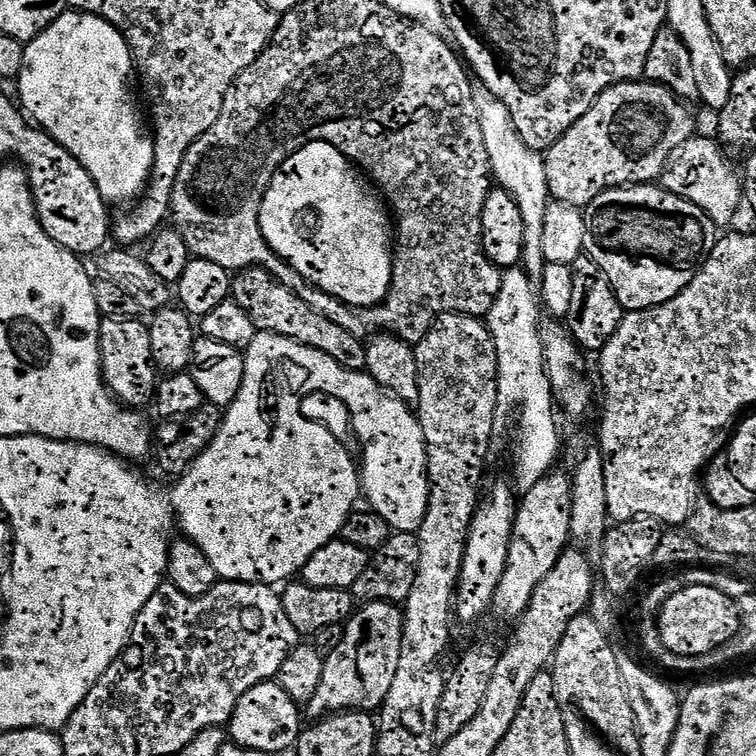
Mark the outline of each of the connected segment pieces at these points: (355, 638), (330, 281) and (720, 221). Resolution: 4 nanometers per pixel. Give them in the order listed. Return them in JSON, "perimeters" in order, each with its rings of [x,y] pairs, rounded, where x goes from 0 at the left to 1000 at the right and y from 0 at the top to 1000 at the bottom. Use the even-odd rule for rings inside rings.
{"perimeters":[[[[487,796],[478,804],[481,806],[478,810],[475,806],[454,827],[455,843],[450,853],[430,866],[426,902],[421,902],[415,923],[405,933],[406,940],[422,950],[462,942],[496,943],[508,930],[511,918],[516,918],[516,907],[521,907],[534,832],[530,806],[512,796]]],[[[410,188],[378,209],[349,258],[344,298],[354,324],[384,353],[450,401],[492,407],[512,397],[521,337],[515,276],[488,234],[442,193]]],[[[917,177],[907,188],[902,188],[902,193],[886,204],[881,220],[873,228],[870,243],[886,257],[923,272],[923,278],[929,278],[947,295],[948,303],[958,304],[972,288],[974,279],[981,275],[980,234],[968,229],[968,222],[958,208],[959,197],[943,185],[937,180]]]]}

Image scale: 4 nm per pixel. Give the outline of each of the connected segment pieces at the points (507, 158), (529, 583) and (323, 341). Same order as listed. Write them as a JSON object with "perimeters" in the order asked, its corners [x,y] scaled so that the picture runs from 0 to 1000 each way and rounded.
{"perimeters":[[[[639,114],[626,115],[624,128],[632,146],[632,161],[638,167],[638,183],[643,188],[643,204],[648,209],[652,239],[667,253],[673,254],[685,267],[685,278],[690,278],[693,295],[693,323],[718,323],[718,304],[725,287],[728,261],[722,241],[722,220],[720,206],[710,197],[696,193],[680,167],[680,156],[669,140]]],[[[731,622],[692,652],[679,690],[672,747],[652,788],[649,808],[661,820],[683,823],[701,802],[713,771],[731,754],[757,709],[757,636]]],[[[321,354],[319,360],[311,361],[306,396],[320,405],[325,415],[331,415],[331,426],[336,426],[340,440],[361,439],[377,444],[415,463],[426,463],[426,468],[442,474],[442,479],[448,481],[455,476],[484,476],[483,451],[468,447],[468,442],[452,437],[452,431],[446,431],[437,426],[437,421],[421,415],[421,410],[405,405],[394,389],[373,378],[373,373],[364,370],[351,354]]]]}

